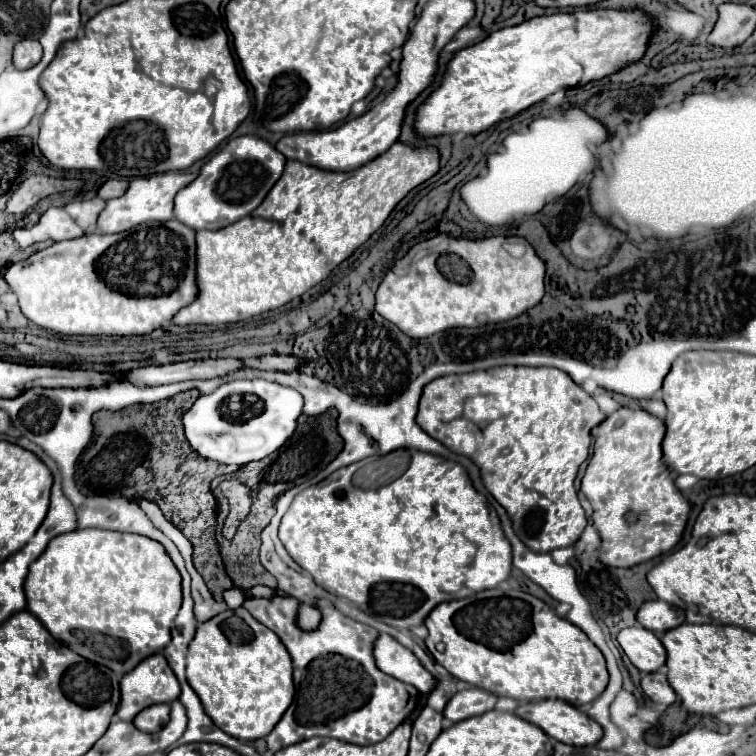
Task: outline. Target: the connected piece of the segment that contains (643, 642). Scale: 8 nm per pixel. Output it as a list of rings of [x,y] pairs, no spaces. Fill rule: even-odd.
[[[633,626],[621,630],[617,640],[637,670],[655,672],[665,664],[667,654],[655,632],[645,630],[643,626]]]

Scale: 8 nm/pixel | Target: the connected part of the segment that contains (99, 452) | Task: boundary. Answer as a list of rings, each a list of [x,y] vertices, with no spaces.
[[[189,390],[155,404],[139,404],[119,412],[97,412],[93,416],[93,440],[77,462],[77,482],[83,492],[87,492],[87,488],[97,492],[85,496],[127,494],[153,500],[165,516],[171,516],[171,522],[193,544],[195,568],[205,578],[213,598],[223,600],[223,590],[231,588],[233,582],[225,574],[219,556],[215,538],[218,507],[209,484],[215,476],[236,472],[239,467],[205,460],[189,446],[181,418],[199,396],[199,390]]]

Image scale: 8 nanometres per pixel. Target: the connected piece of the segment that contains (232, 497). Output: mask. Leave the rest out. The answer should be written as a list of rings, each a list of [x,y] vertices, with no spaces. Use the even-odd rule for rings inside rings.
[[[234,479],[221,482],[219,488],[221,488],[221,492],[225,494],[225,498],[229,500],[229,508],[231,508],[231,512],[229,512],[229,516],[227,516],[225,524],[223,524],[221,534],[223,534],[227,540],[231,540],[231,538],[235,536],[235,530],[237,530],[239,522],[241,522],[241,520],[249,514],[249,510],[251,510],[251,488],[247,488],[245,484],[241,484],[241,482],[237,482],[237,480]]]

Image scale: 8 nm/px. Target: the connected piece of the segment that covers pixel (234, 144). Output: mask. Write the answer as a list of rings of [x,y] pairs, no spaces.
[[[235,136],[209,158],[199,176],[175,196],[175,218],[193,230],[221,230],[249,216],[279,180],[285,158],[257,136]]]

